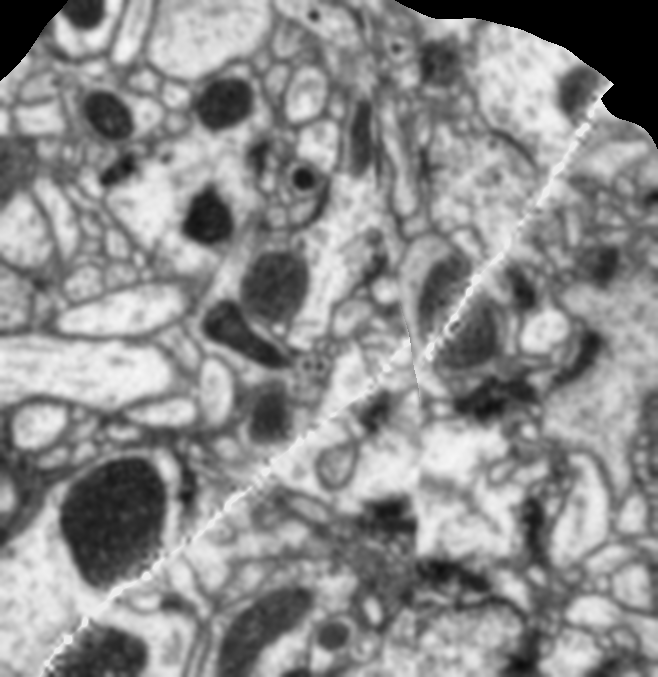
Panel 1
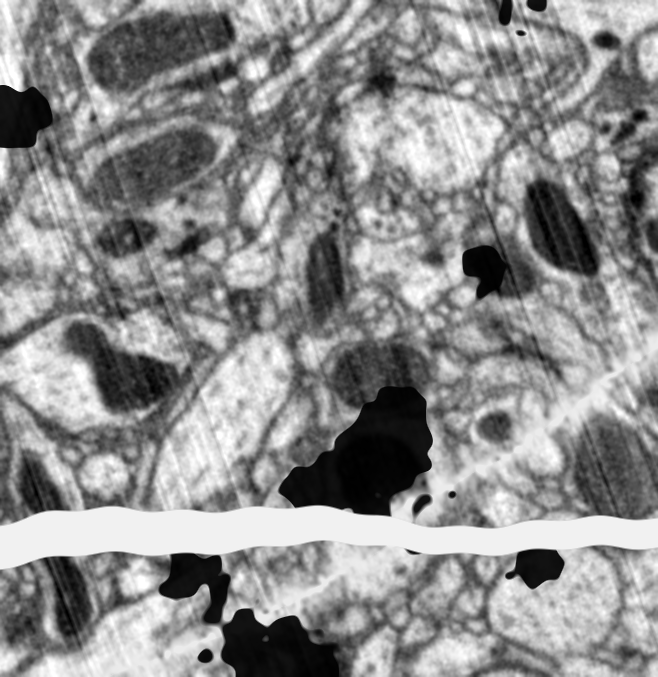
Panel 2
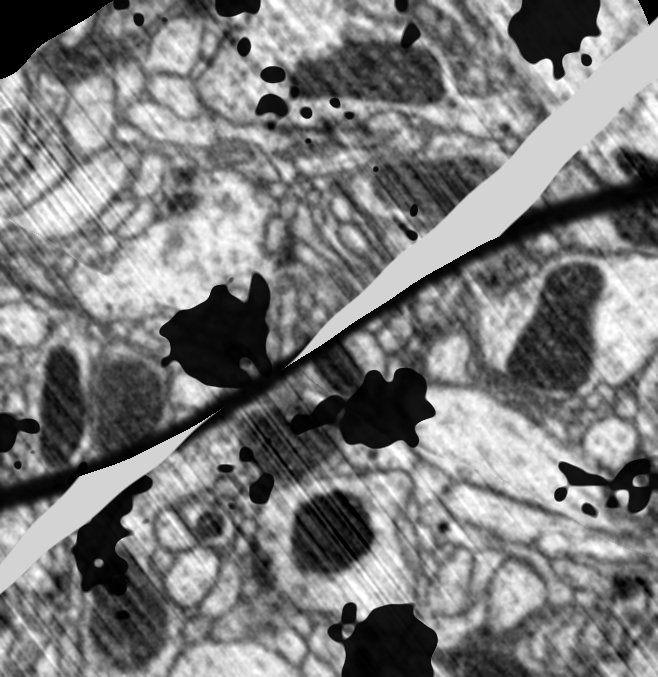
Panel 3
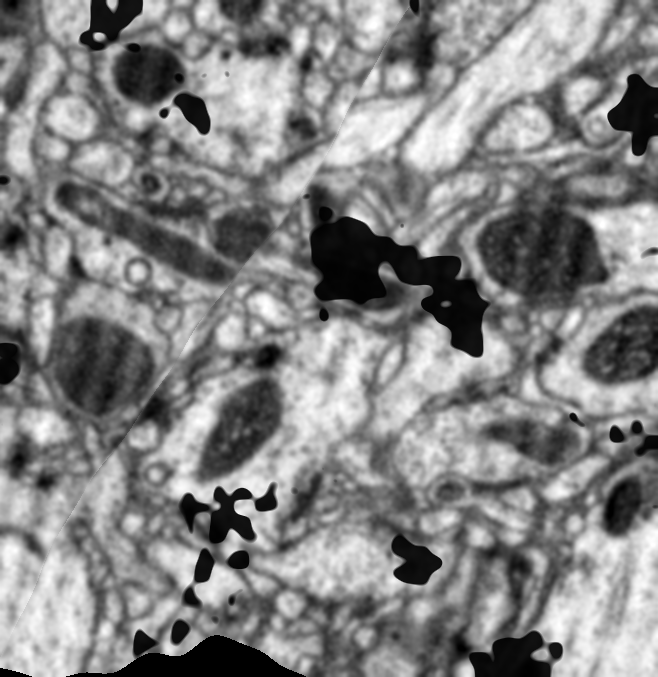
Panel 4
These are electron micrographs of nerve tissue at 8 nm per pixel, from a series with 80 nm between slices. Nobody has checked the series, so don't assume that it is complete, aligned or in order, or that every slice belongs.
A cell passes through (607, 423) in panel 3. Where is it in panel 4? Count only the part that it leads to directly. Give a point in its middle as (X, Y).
(524, 126)

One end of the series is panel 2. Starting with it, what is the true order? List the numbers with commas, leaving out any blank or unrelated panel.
2, 3, 1, 4

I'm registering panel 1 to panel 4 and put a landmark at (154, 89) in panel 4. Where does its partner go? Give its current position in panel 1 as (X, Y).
(233, 118)

